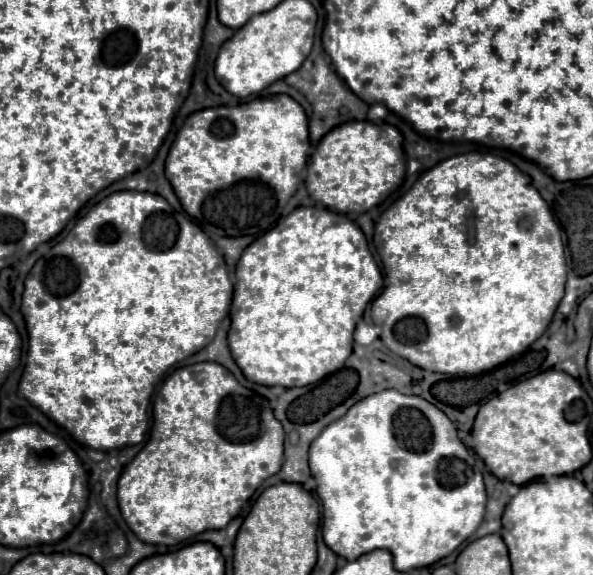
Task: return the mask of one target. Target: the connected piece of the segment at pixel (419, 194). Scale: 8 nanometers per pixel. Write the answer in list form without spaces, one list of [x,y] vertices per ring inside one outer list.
[[[463,153],[451,159],[441,161],[427,173],[423,173],[415,185],[399,197],[377,221],[373,243],[379,257],[384,276],[383,291],[371,303],[371,317],[377,327],[381,327],[381,341],[399,357],[407,359],[409,363],[445,375],[479,375],[483,371],[491,371],[497,365],[503,365],[511,357],[523,353],[533,341],[537,341],[547,325],[553,319],[553,313],[559,301],[565,295],[567,279],[567,263],[565,247],[559,227],[549,205],[543,201],[539,191],[531,185],[531,177],[521,173],[511,161],[503,157],[495,157],[491,153]]]

